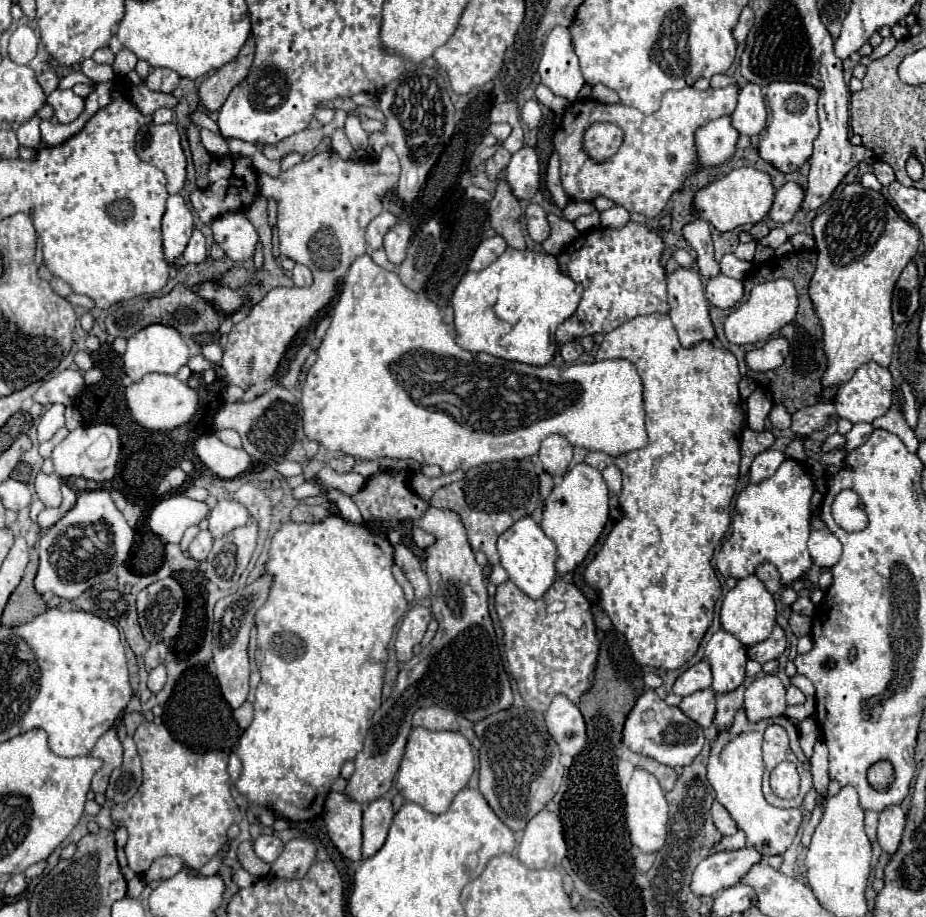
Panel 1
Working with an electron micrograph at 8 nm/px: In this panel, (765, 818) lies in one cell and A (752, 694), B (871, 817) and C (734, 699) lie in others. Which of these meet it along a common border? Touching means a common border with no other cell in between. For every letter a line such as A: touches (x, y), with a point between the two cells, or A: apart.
A: touches (760, 719)
B: apart
C: touches (732, 721)

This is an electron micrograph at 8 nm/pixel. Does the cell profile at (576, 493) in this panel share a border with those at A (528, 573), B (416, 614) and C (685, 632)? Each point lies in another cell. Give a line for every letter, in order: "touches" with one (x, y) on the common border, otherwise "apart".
A: touches (553, 543)
B: apart
C: touches (587, 464)

